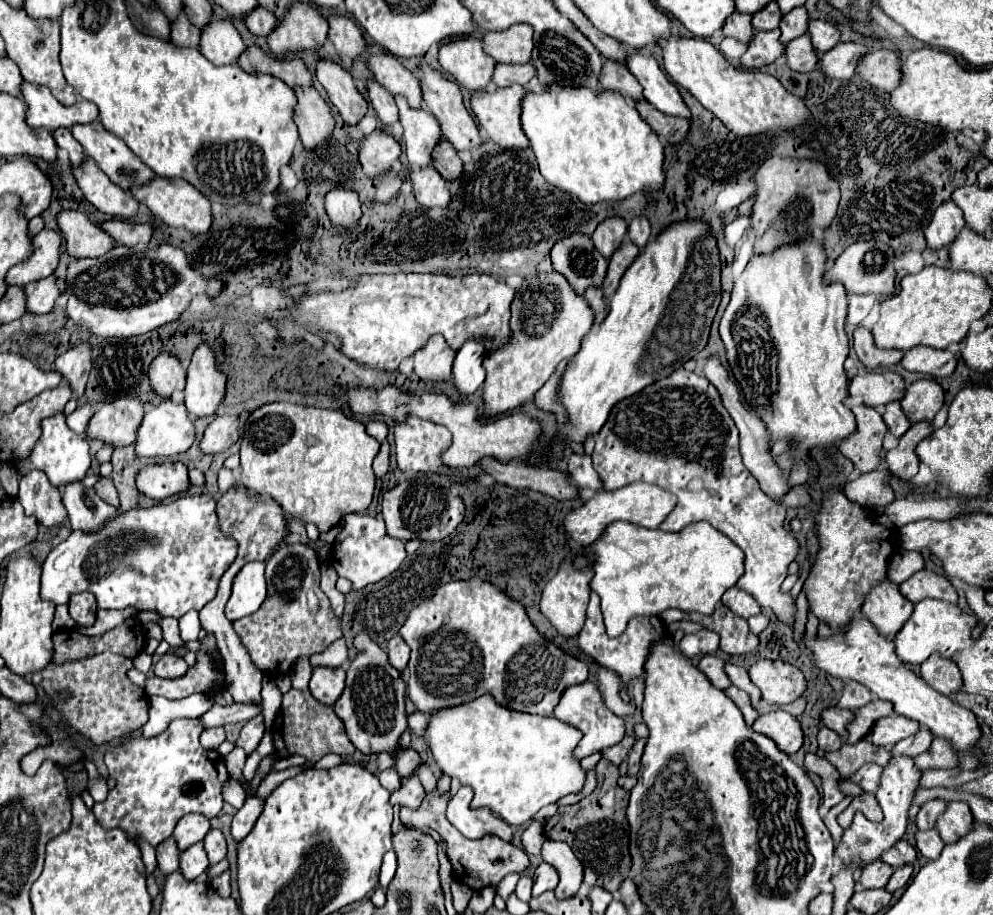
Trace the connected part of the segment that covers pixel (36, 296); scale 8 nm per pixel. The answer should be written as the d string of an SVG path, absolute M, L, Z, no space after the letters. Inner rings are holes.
M48 276L44 280L36 280L24 286L26 296L26 312L32 314L48 314L54 306L54 300L58 298L60 290L54 286L56 278Z

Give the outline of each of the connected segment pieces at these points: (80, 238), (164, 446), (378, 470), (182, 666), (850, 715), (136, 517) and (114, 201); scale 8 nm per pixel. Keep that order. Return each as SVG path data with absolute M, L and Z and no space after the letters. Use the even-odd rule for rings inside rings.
M62 210L56 216L60 234L66 244L68 256L74 258L98 258L106 254L114 240L96 224L92 224L82 212L78 210Z
M170 400L160 402L158 406L148 408L144 414L144 420L140 422L140 428L136 430L136 456L146 458L146 456L172 456L186 452L190 444L194 442L194 424L188 418L186 406L184 404L172 404Z
M388 440L382 442L382 448L380 448L378 456L374 458L372 468L374 468L376 478L382 478L388 472L388 468L390 468L390 444L388 444Z
M164 654L154 664L154 674L158 678L178 678L178 676L184 676L186 670L188 670L188 664L176 654Z
M828 708L822 712L822 722L840 734L842 740L846 740L846 726L854 720L854 712L852 710L840 710L840 708Z
M184 494L170 504L122 512L98 534L72 532L42 564L40 598L58 606L72 594L92 592L98 608L134 606L180 618L214 598L218 580L234 558L236 542L220 532L214 498Z
M86 158L84 164L74 170L74 176L88 202L92 202L100 212L122 220L130 220L138 214L136 198L124 190L120 192L120 188L112 184L110 178L90 158Z

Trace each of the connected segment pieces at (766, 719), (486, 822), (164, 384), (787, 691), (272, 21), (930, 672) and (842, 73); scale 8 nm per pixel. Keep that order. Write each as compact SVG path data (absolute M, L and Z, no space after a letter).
M782 710L758 716L752 728L756 732L772 738L784 754L794 754L802 746L804 736L802 736L798 720Z
M468 786L460 788L458 794L450 800L446 816L456 826L456 830L466 838L482 838L486 834L492 834L503 840L512 840L512 828L494 816L490 808L472 808L472 790Z
M162 352L160 356L154 358L148 370L148 378L152 384L152 390L158 396L170 396L174 390L184 390L184 380L186 372L182 370L178 358L174 358L168 352Z
M758 660L750 666L748 674L768 704L790 704L806 690L804 674L782 660Z
M256 8L248 18L244 18L244 24L248 26L248 30L256 36L266 38L274 28L276 28L276 18L274 14L270 14L264 8Z
M930 656L920 666L920 676L928 686L934 690L940 690L944 696L958 692L962 688L962 674L956 662L942 658L942 656Z
M836 44L832 50L820 56L818 70L824 72L824 76L830 76L834 80L848 80L856 72L856 64L862 54L866 54L868 48L862 44Z

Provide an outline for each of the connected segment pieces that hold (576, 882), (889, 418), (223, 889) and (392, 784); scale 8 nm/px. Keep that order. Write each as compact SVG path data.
M546 840L540 856L544 862L554 866L560 876L560 882L558 882L554 894L560 898L572 898L582 884L582 864L574 856L570 846L564 842Z
M892 402L886 406L886 412L884 412L884 422L888 426L888 432L894 436L894 438L900 438L908 428L910 428L910 422L908 418L904 416L902 408L898 402Z
M224 872L224 874L220 874L218 878L214 878L212 888L214 888L214 890L216 890L216 892L218 892L223 898L231 896L230 874Z
M394 768L382 770L382 772L378 774L378 780L380 780L380 784L382 784L386 790L390 790L390 792L394 792L394 790L400 788L400 778L398 778L398 774L396 774Z

